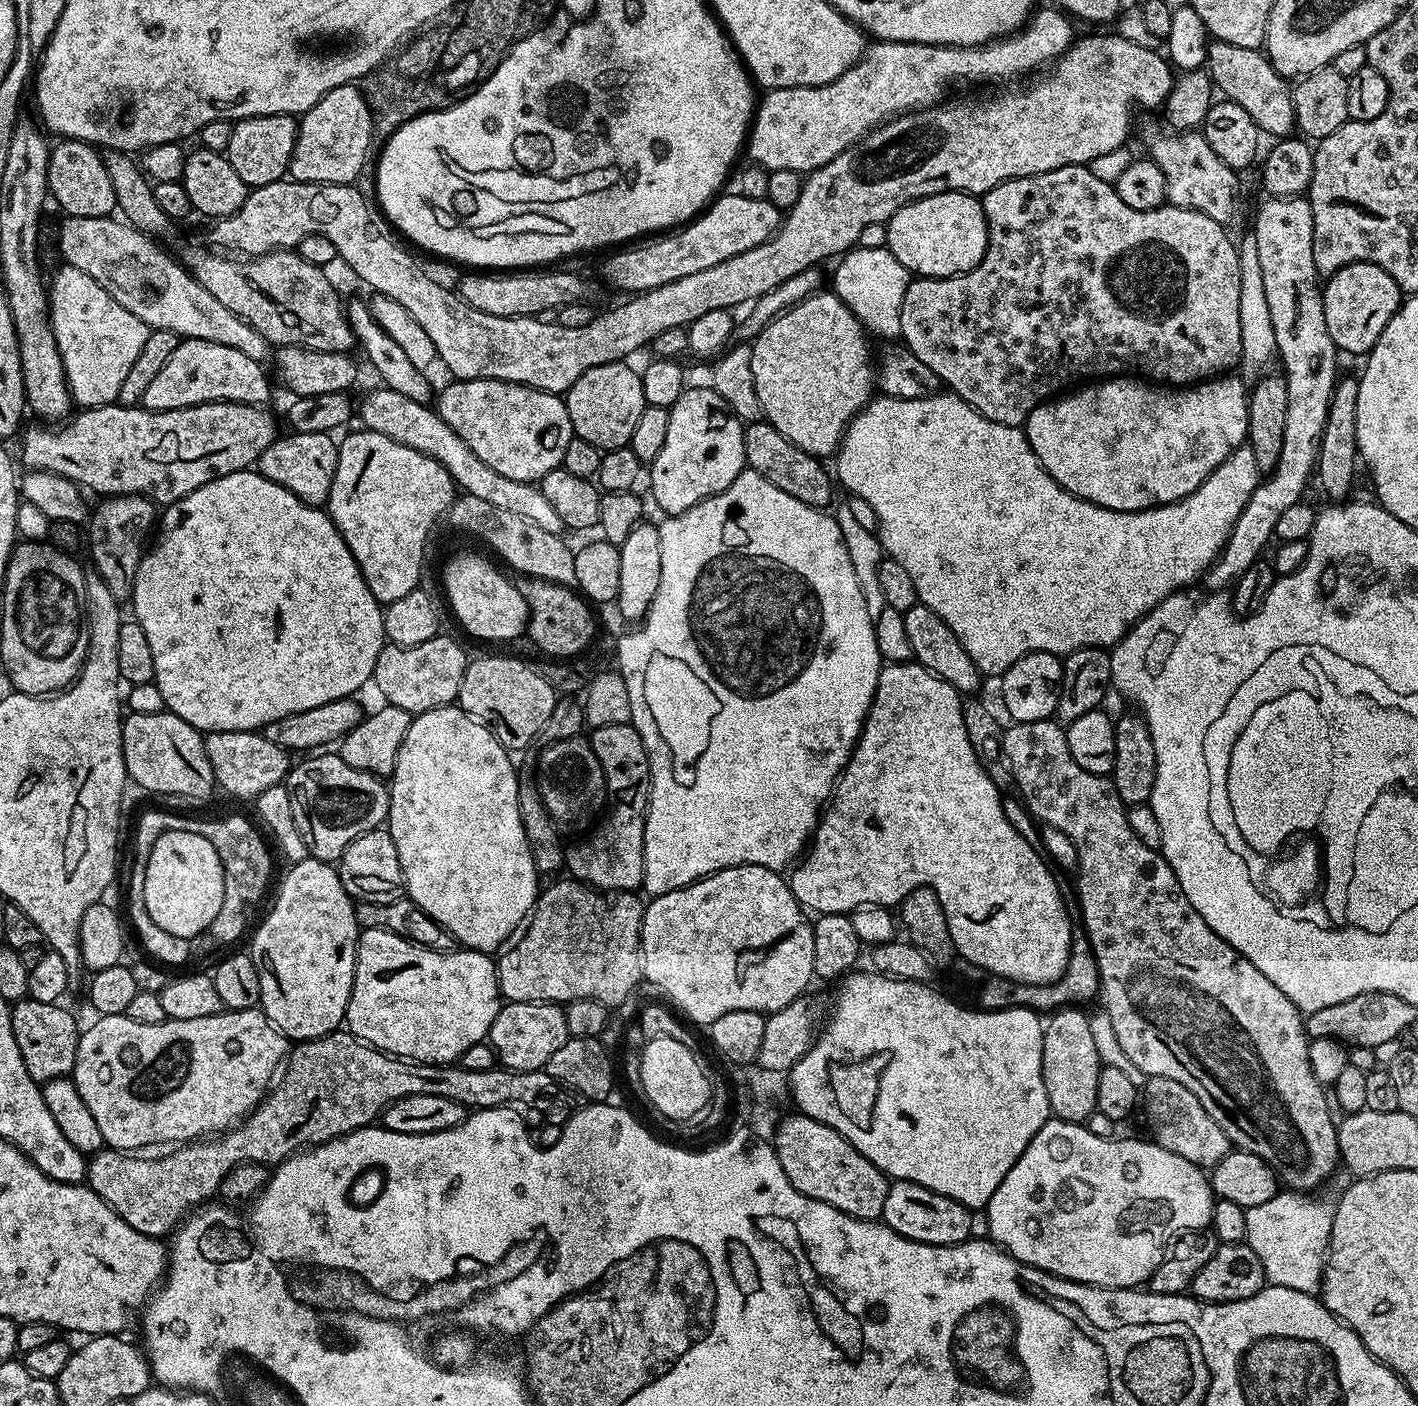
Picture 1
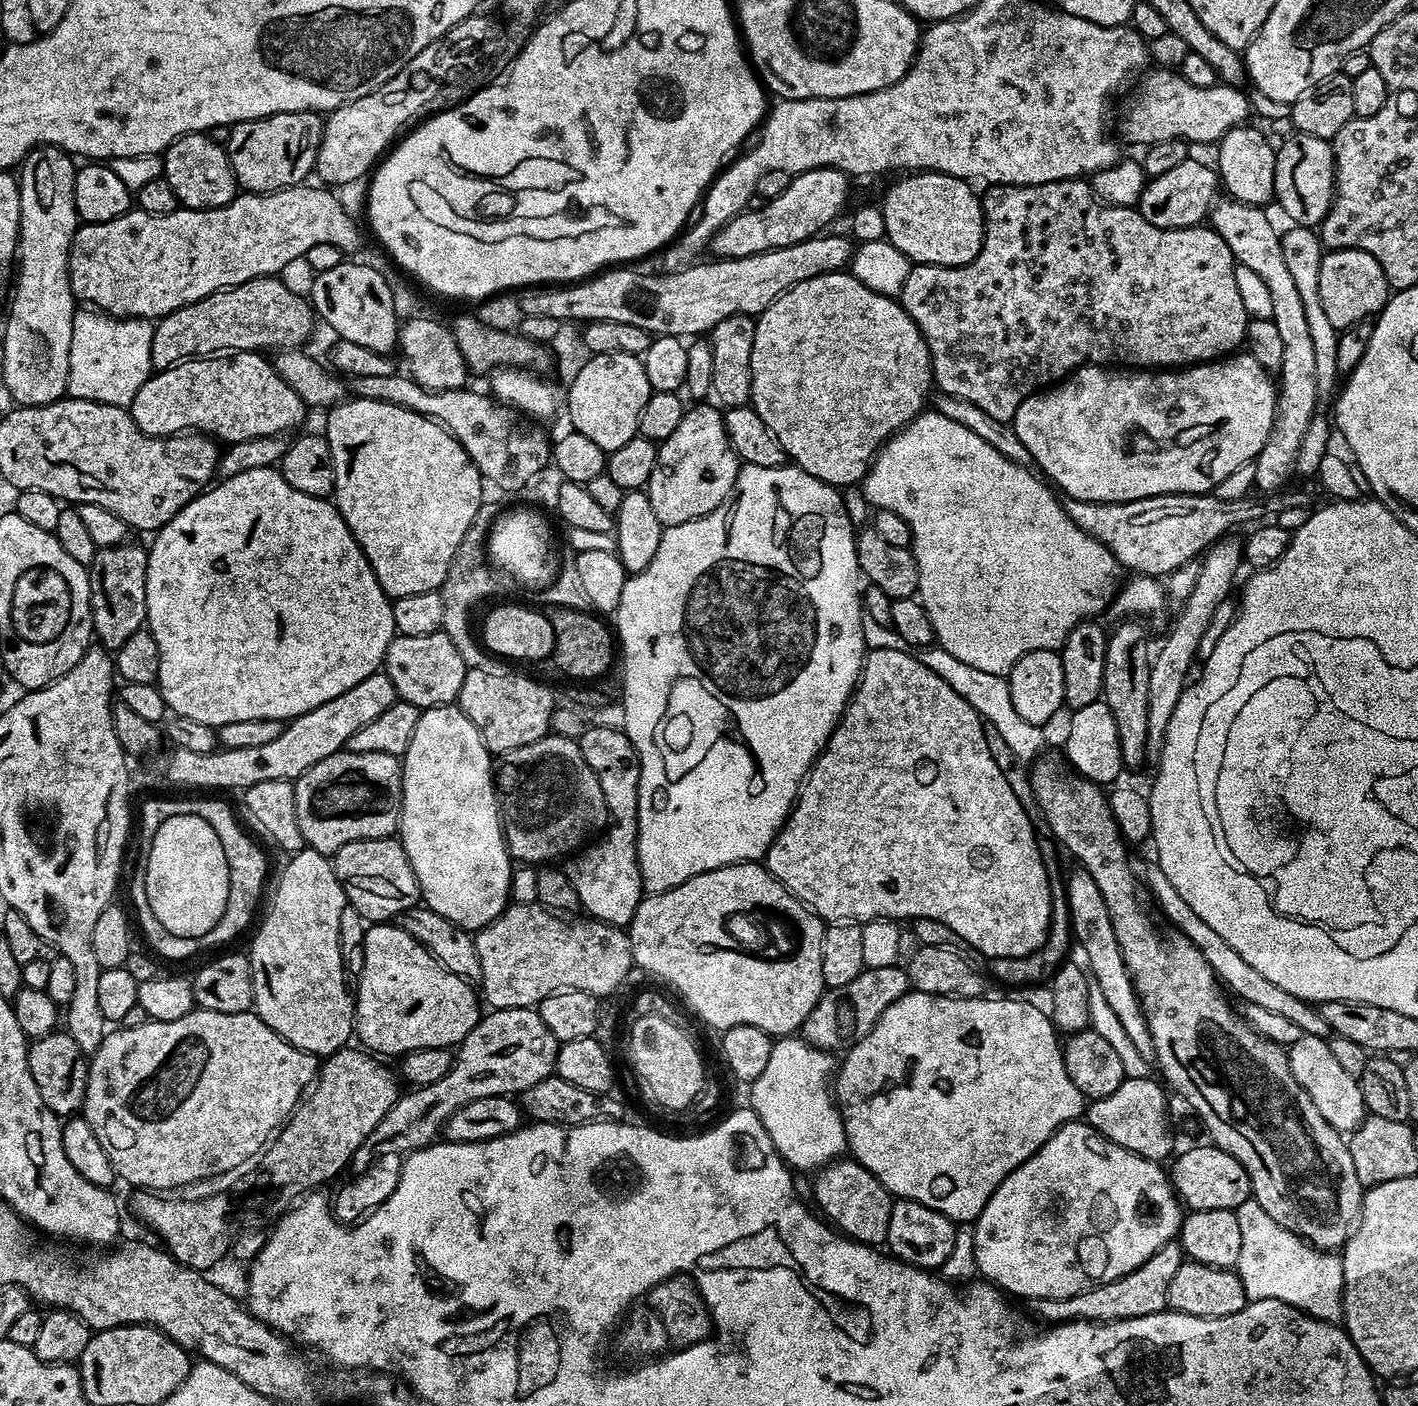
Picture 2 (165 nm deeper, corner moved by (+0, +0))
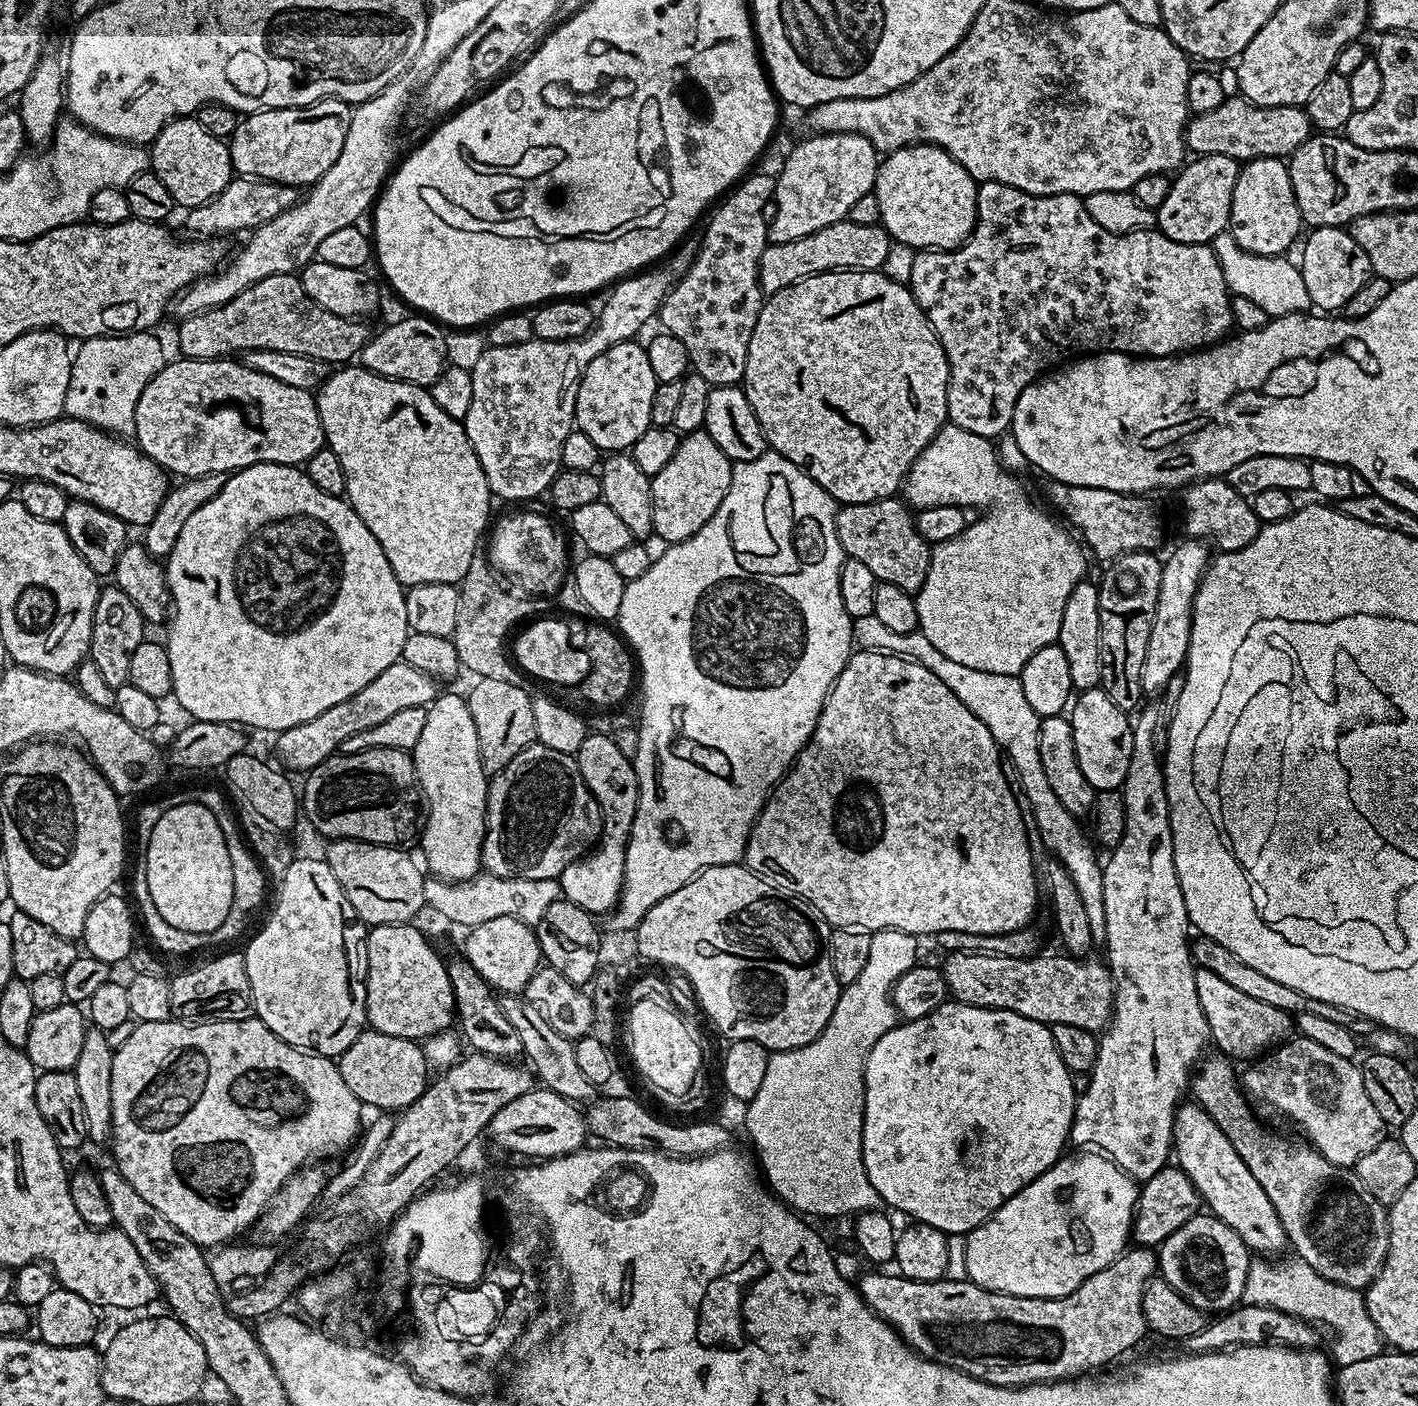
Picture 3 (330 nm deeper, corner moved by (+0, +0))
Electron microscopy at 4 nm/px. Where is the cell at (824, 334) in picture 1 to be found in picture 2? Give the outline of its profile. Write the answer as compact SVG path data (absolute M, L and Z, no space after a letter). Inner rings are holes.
M851 271L827 272L818 274L814 278L806 278L806 282L798 282L792 288L775 300L772 305L759 316L755 317L754 350L750 354L750 370L752 371L752 399L751 407L755 408L758 418L766 422L766 426L778 438L785 457L795 467L802 469L806 474L818 478L823 484L833 486L856 486L863 481L864 475L871 468L876 453L890 437L906 427L914 417L925 411L926 401L934 381L932 379L932 359L928 353L926 342L918 330L918 326L906 314L899 299L883 296L870 290Z

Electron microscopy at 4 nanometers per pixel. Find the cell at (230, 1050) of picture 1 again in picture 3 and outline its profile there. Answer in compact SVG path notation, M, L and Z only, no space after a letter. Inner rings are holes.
M169 1018L162 1022L146 1022L145 1024L137 1023L134 1034L130 1034L130 1038L126 1038L126 1043L115 1049L112 1054L112 1073L110 1074L110 1110L112 1111L112 1131L110 1133L110 1145L112 1144L112 1156L114 1167L120 1172L122 1178L130 1182L130 1186L134 1188L150 1203L170 1225L176 1227L186 1236L198 1244L204 1250L212 1250L217 1246L227 1245L229 1242L235 1241L239 1232L247 1233L255 1224L256 1219L264 1213L264 1209L274 1198L274 1194L278 1194L278 1190L288 1179L295 1174L298 1169L305 1167L309 1162L316 1162L319 1156L336 1156L352 1139L359 1137L362 1132L362 1124L360 1128L360 1111L362 1105L358 1098L354 1098L354 1094L350 1094L350 1086L346 1086L346 1081L342 1079L339 1063L335 1059L327 1056L318 1056L314 1052L307 1051L303 1048L295 1048L290 1046L282 1038L278 1038L272 1031L261 1022L258 1018L249 1018L246 1020L211 1020L205 1024L185 1024L175 1018Z

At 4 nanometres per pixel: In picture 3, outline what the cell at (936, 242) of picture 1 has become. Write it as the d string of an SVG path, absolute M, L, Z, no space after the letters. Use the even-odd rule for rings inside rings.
M911 144L909 148L899 148L897 152L889 152L879 161L876 169L876 186L875 193L878 198L878 210L880 211L880 224L893 241L897 244L905 244L917 250L947 250L950 248L959 248L965 240L972 234L972 228L976 225L976 190L977 181L972 179L972 175L965 170L963 166L946 150L942 150L933 144Z

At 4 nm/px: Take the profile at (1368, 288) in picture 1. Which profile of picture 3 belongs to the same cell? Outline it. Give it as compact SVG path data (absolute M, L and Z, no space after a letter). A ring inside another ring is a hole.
M1313 228L1307 233L1309 236L1303 237L1304 253L1298 259L1298 267L1302 274L1302 282L1306 282L1306 291L1310 294L1313 305L1317 309L1323 310L1325 313L1335 313L1342 310L1346 306L1346 302L1350 302L1353 294L1358 294L1358 290L1362 290L1362 286L1367 282L1368 277L1373 275L1370 266L1370 258L1366 258L1366 250L1362 250L1362 246L1358 246L1358 242L1354 242L1351 231L1339 228Z

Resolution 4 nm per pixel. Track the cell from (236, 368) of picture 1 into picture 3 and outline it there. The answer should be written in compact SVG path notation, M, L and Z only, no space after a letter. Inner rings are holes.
M176 358L176 361L165 363L164 369L142 390L142 398L138 398L138 406L134 410L134 422L136 430L134 433L135 443L141 452L145 452L155 464L159 464L165 472L176 478L189 478L202 475L218 474L219 472L239 472L241 468L249 468L255 464L290 464L293 466L307 465L308 460L318 454L320 448L325 447L324 431L322 422L318 418L316 409L316 397L312 392L300 390L297 387L288 386L269 374L260 373L258 370L250 369L236 358L221 358L218 360L189 360L187 358Z

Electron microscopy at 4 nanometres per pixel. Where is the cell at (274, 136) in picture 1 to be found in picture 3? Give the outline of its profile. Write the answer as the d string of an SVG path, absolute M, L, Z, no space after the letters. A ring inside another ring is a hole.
M325 98L305 108L265 108L262 112L245 115L227 141L232 159L232 170L237 177L266 180L281 186L311 186L338 162L342 144L346 142L346 130L350 126L353 105L347 100Z

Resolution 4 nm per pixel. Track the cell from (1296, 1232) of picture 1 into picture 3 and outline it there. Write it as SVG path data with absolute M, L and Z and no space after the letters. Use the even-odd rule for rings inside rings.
M1258 1258L1249 1263L1241 1300L1243 1305L1276 1309L1314 1326L1330 1328L1336 1332L1334 1350L1330 1354L1337 1367L1362 1362L1363 1359L1376 1357L1383 1352L1384 1343L1380 1331L1374 1326L1369 1311L1366 1310L1364 1295L1359 1289L1330 1282L1301 1260L1284 1264L1262 1260L1265 1259Z

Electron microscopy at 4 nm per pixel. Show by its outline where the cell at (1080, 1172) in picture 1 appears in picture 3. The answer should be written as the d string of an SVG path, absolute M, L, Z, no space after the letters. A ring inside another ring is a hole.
M1096 1150L1081 1152L1081 1156L1061 1155L1054 1166L1018 1190L982 1227L967 1233L967 1279L987 1292L1049 1300L1078 1290L1086 1278L1098 1274L1129 1247L1137 1181L1107 1155ZM1024 1232L1037 1232L1040 1240Z

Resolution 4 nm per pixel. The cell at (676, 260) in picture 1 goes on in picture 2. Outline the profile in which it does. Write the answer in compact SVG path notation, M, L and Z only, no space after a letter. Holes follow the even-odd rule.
M815 168L793 175L788 188L771 197L762 210L745 210L719 228L710 241L711 255L726 260L746 258L750 254L773 252L821 235L827 229L824 227L843 210L848 200L848 183L850 177L841 168Z

